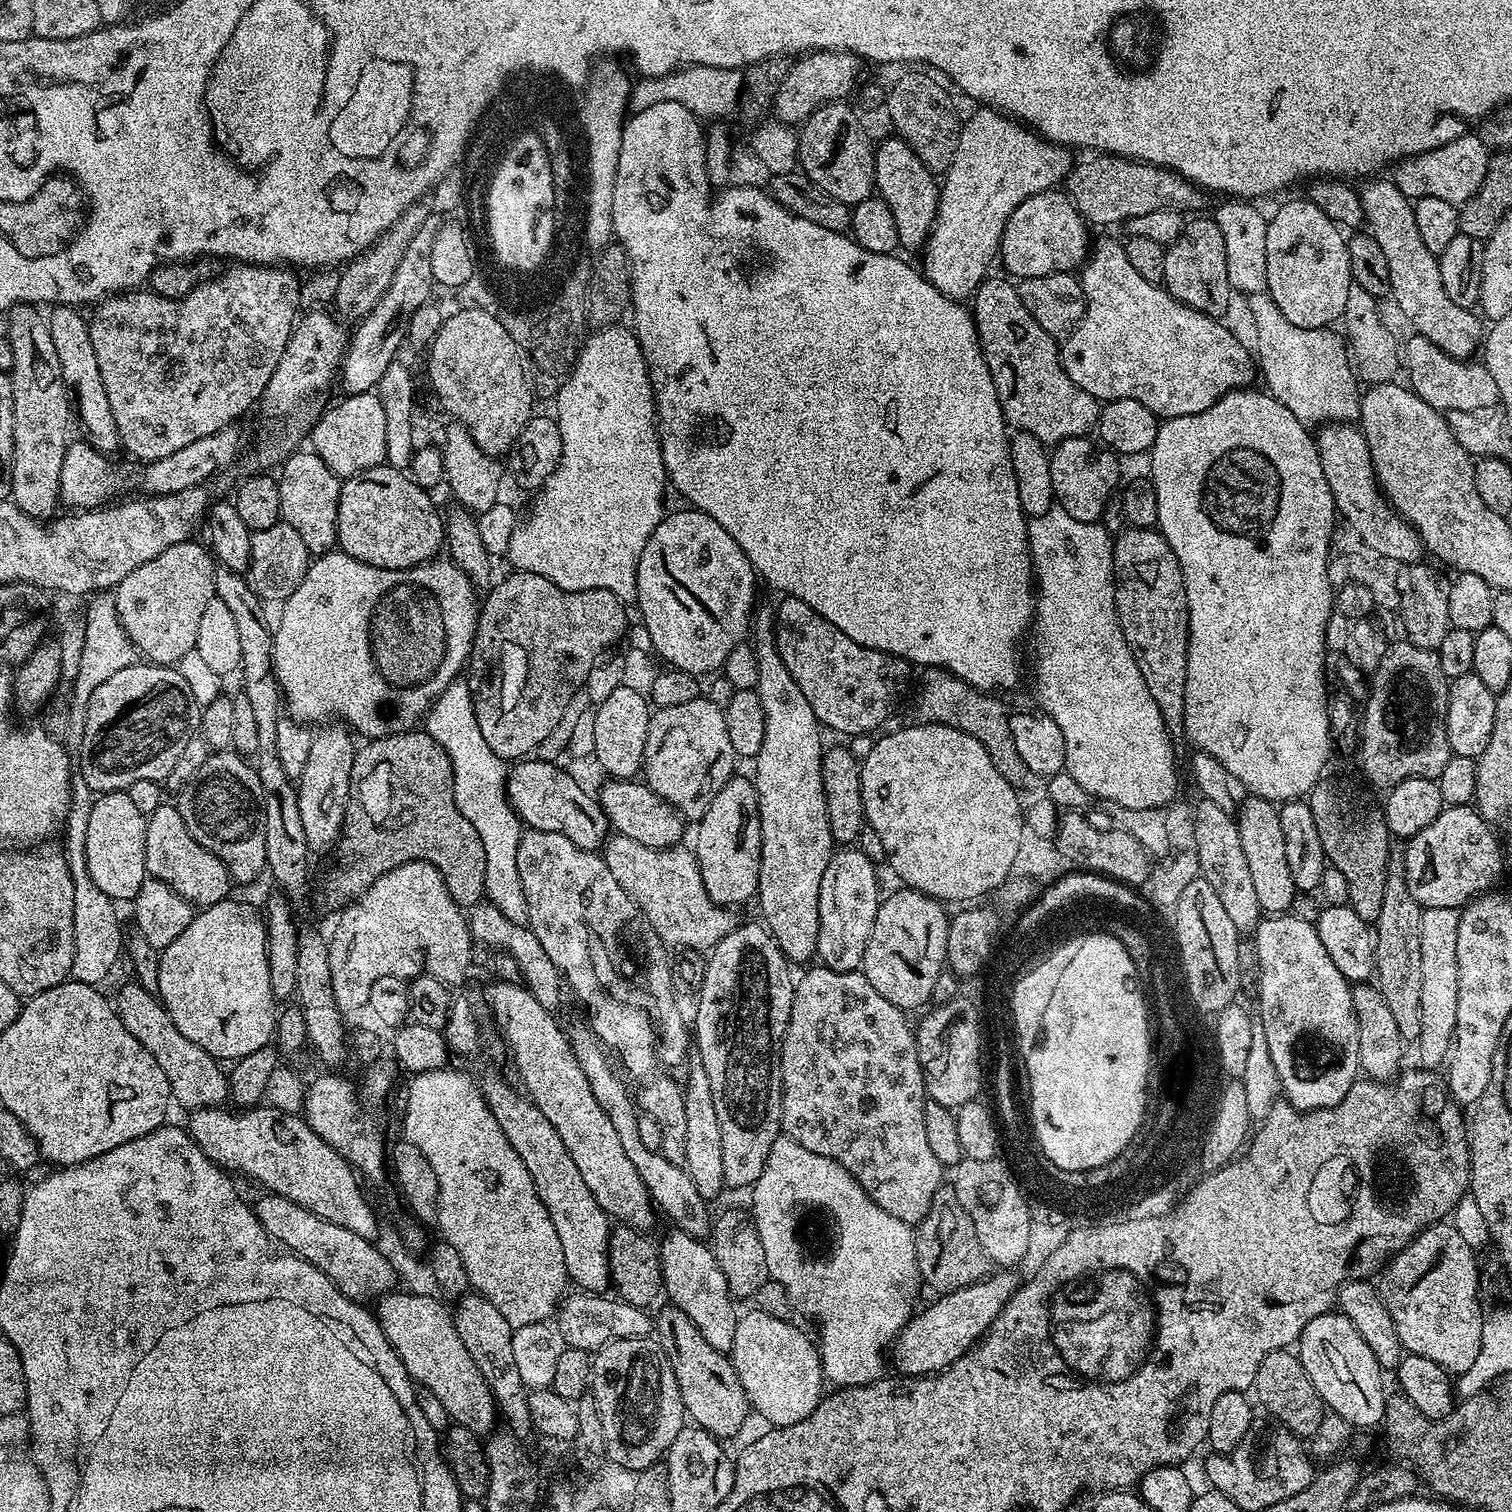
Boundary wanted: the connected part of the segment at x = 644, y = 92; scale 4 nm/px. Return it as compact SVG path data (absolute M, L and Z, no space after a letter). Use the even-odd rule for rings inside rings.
M690 64L687 68L677 68L667 76L659 77L658 82L649 82L640 78L632 85L632 97L628 99L628 107L633 113L650 110L650 106L658 106L658 102L678 102L678 106L686 106L698 118L724 118L727 112L735 113L740 103L740 93L744 90L744 73L739 68L715 68Z

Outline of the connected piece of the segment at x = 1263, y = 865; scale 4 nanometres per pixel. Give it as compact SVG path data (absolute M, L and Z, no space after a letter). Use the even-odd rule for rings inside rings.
M1249 795L1248 801L1241 803L1238 808L1238 823L1240 825L1240 837L1242 838L1242 851L1246 853L1246 866L1250 866L1250 879L1254 882L1254 891L1258 893L1258 906L1264 914L1284 914L1295 905L1298 893L1294 886L1294 878L1290 878L1290 866L1286 866L1286 838L1282 838L1282 822L1280 821L1280 809L1271 800L1264 800L1261 796Z

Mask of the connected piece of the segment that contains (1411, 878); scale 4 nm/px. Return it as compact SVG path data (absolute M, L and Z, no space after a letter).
M1453 804L1418 834L1407 837L1405 843L1406 885L1421 908L1461 909L1470 900L1495 889L1504 872L1504 852L1500 840L1492 833L1493 825L1485 820L1472 804Z

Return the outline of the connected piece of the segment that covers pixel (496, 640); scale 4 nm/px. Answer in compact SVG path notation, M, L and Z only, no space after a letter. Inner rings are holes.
M509 571L509 576L505 580L500 580L488 592L488 597L483 597L478 608L476 620L476 637L472 643L472 655L466 665L467 671L472 671L472 677L466 680L470 694L472 695L472 705L474 714L478 718L478 726L482 730L482 738L486 738L491 743L494 754L502 758L505 762L519 762L531 757L532 752L539 744L544 744L552 736L552 731L564 720L564 715L568 712L568 707L572 704L572 699L576 696L576 691L583 689L588 683L590 666L598 662L598 658L609 651L611 644L616 644L625 639L630 628L628 622L629 609L610 590L582 590L581 592L571 592L562 590L562 586L554 586L550 578L542 578L542 574L530 574L529 572Z

